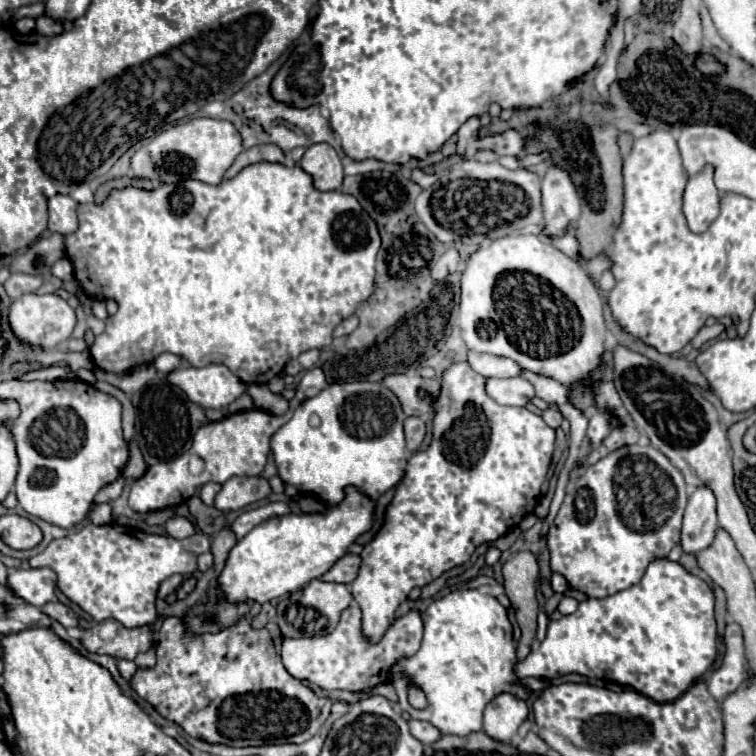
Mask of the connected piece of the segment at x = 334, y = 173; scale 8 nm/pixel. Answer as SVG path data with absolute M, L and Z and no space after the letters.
M327 143L311 145L303 159L301 169L313 177L313 187L319 191L337 191L343 183L343 165L335 149Z

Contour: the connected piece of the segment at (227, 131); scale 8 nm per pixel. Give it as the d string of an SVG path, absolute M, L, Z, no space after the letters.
M191 119L187 123L161 131L147 147L139 149L131 167L135 177L147 177L151 181L179 183L183 179L197 179L209 185L219 185L225 171L233 165L235 157L243 151L241 135L233 123L221 119Z

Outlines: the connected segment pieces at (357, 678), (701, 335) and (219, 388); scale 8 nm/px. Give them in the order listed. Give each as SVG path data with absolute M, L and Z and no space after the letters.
M351 603L341 615L337 629L325 637L311 637L311 639L285 639L283 641L283 665L295 679L307 679L313 685L335 691L335 689L349 689L349 691L367 691L377 683L391 679L391 667L395 661L415 655L421 647L423 637L423 623L417 611L409 611L407 615L395 619L379 643L371 643L363 635L361 627L361 611L357 603Z
M715 323L715 325L711 325L711 327L703 327L691 343L693 343L693 347L695 347L695 349L699 349L703 343L707 343L707 341L715 339L721 331L723 331L723 325L721 325L721 323Z
M223 365L177 369L163 377L181 387L193 403L205 409L223 409L245 393L245 383Z

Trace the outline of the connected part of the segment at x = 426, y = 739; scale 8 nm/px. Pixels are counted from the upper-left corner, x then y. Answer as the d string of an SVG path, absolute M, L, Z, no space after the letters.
M411 719L411 721L409 721L409 729L411 729L411 735L413 735L415 739L419 739L423 745L433 743L435 739L441 737L441 733L439 733L431 723L427 723L427 721Z

